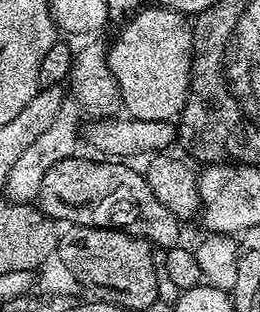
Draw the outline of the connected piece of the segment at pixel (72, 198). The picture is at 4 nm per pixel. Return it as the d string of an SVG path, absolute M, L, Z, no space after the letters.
M75 156L68 160L60 160L48 168L48 176L40 184L36 199L39 210L48 218L53 218L62 224L74 224L79 221L82 209L86 206L85 225L105 226L113 223L126 224L130 218L130 210L138 218L130 222L129 229L141 232L151 243L158 244L161 238L177 232L180 222L174 214L166 210L164 204L156 200L152 188L146 183L145 173L133 170L122 160L102 160L106 162L93 162L90 158Z

